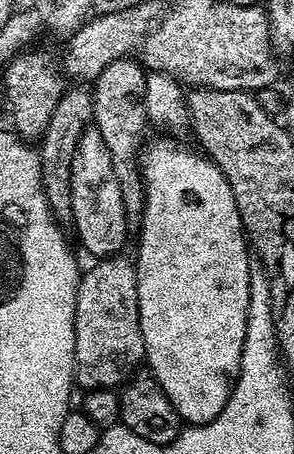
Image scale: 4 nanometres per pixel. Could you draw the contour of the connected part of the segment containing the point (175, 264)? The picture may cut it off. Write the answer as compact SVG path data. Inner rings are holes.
M161 137L165 138L157 138L153 143L150 141L142 149L139 159L141 179L145 182L145 207L139 227L141 243L137 246L137 258L135 257L141 335L145 341L145 362L147 366L150 366L148 369L151 371L152 377L156 378L157 383L163 388L163 392L167 392L167 400L171 400L171 404L175 408L175 412L181 417L182 423L202 426L211 420L215 420L215 416L219 416L219 412L223 412L223 404L227 404L227 400L233 391L236 376L241 370L241 353L247 332L247 304L249 303L249 285L251 284L251 276L249 275L251 247L245 236L245 228L241 223L235 196L232 194L227 178L219 167L204 153L198 152L196 149L194 149L195 151L188 150L187 147L172 142L169 139L172 137Z

